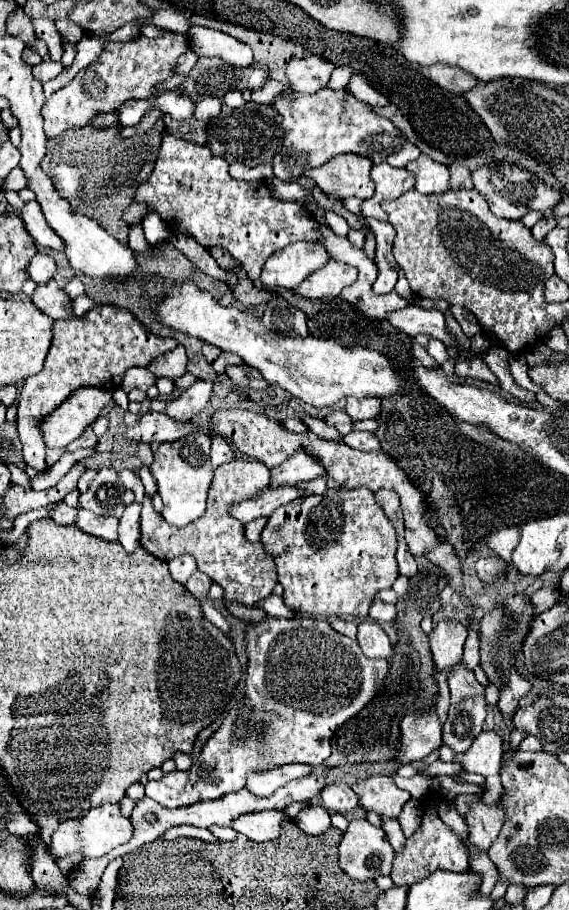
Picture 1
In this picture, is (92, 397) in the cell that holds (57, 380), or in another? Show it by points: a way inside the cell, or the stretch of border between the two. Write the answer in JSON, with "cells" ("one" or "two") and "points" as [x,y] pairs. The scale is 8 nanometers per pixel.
{"cells":"two","points":[[46,448],[41,432],[38,432],[38,420],[40,418],[46,417],[50,410],[56,409],[61,405],[75,389],[98,387],[112,392]]}

